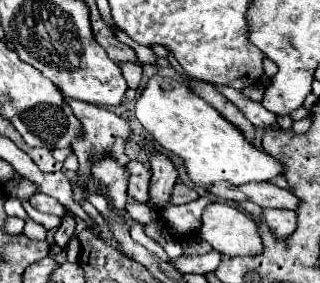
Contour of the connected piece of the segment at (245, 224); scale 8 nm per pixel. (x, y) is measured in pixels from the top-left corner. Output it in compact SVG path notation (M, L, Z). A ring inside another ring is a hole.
M211 203L203 211L199 237L223 255L259 255L263 243L259 223L227 203Z

